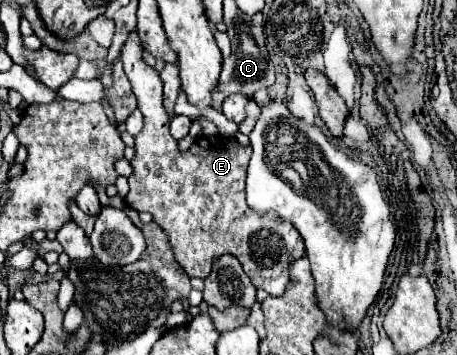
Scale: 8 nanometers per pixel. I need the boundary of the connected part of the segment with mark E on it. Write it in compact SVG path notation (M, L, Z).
M137 30L129 32L125 44L121 46L121 62L123 70L133 86L133 92L137 96L139 110L143 112L145 126L135 136L135 158L131 162L133 174L129 176L129 194L125 196L125 202L137 210L137 212L149 212L153 220L167 232L175 260L179 266L189 274L189 278L207 278L211 272L213 260L217 260L223 254L235 256L245 274L251 278L255 288L263 288L271 296L279 296L285 290L287 278L289 278L289 266L291 262L305 256L303 238L295 230L295 226L281 216L259 216L255 210L251 210L245 202L245 174L247 164L251 156L251 146L241 146L233 138L225 136L201 136L193 142L193 148L189 152L181 152L177 148L177 140L169 132L169 116L163 108L163 82L159 82L159 72L143 62L141 56L141 40Z

